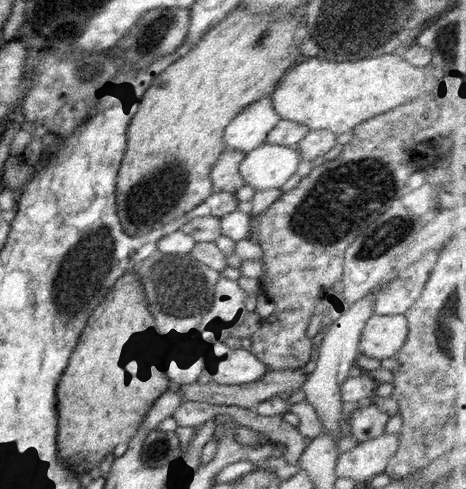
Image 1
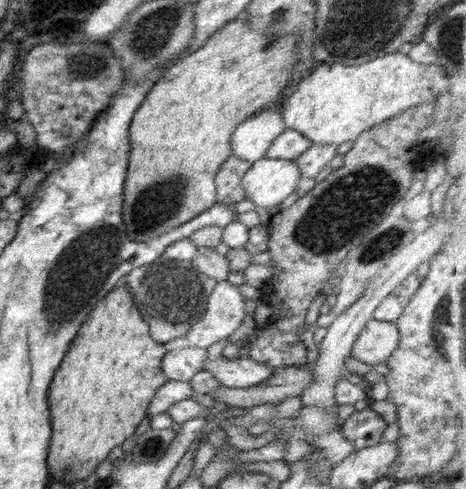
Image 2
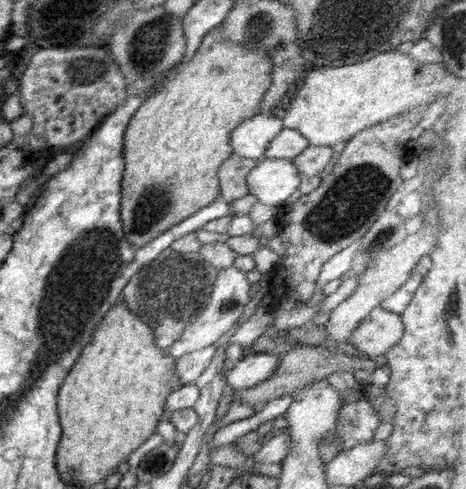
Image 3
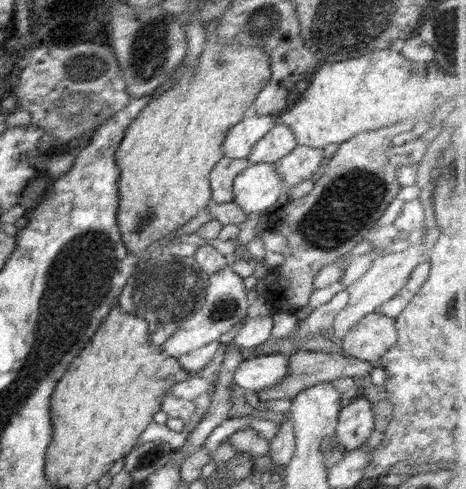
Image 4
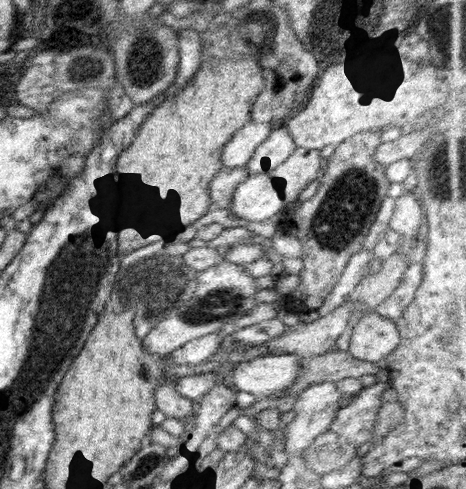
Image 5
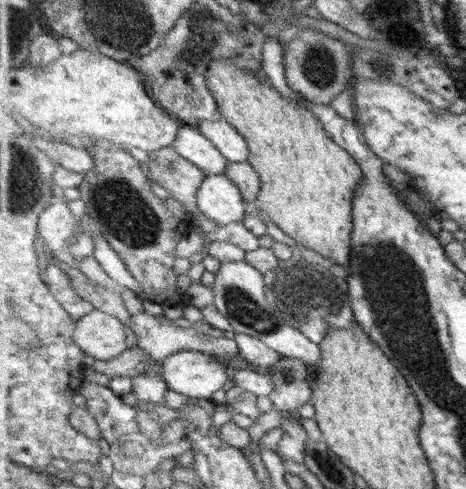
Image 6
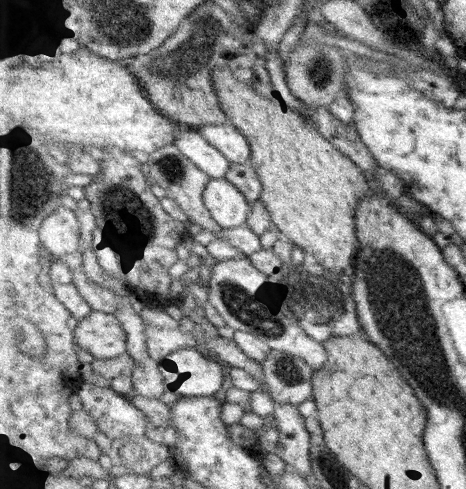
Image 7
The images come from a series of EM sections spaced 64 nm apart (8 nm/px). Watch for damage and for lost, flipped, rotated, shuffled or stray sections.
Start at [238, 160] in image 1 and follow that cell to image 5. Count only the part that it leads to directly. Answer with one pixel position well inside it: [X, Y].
[223, 186]

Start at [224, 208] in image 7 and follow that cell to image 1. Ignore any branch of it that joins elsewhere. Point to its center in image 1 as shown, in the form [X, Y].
[269, 166]

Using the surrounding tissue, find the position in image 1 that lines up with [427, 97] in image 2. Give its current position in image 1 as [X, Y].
[421, 99]

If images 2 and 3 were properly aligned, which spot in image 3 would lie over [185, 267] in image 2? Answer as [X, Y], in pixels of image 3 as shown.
[191, 259]

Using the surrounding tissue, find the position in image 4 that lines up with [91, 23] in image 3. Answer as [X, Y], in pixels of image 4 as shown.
[93, 19]

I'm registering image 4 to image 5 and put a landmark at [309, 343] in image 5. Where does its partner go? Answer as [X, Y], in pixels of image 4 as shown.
[300, 340]

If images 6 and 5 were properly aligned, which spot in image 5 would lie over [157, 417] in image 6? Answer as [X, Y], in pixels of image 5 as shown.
[303, 418]

